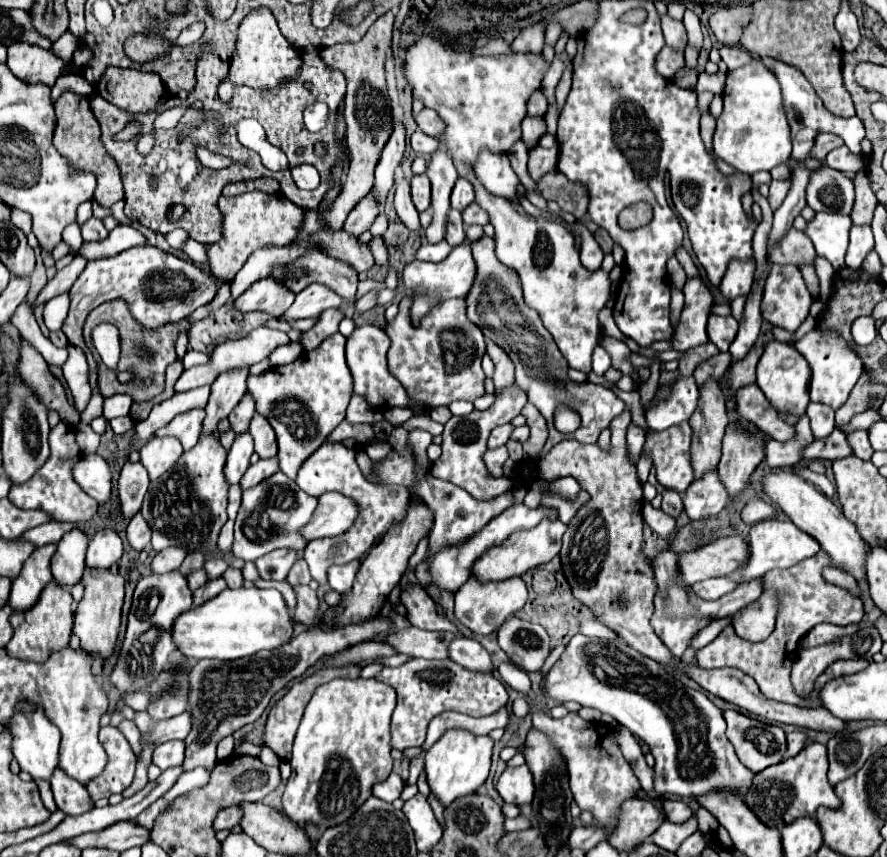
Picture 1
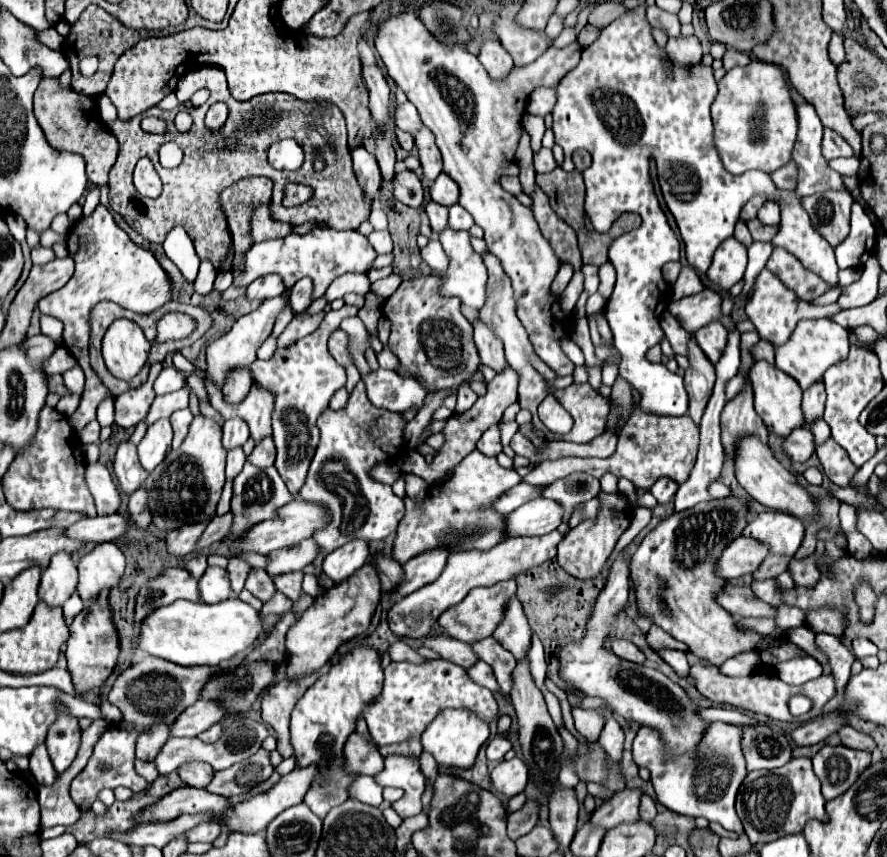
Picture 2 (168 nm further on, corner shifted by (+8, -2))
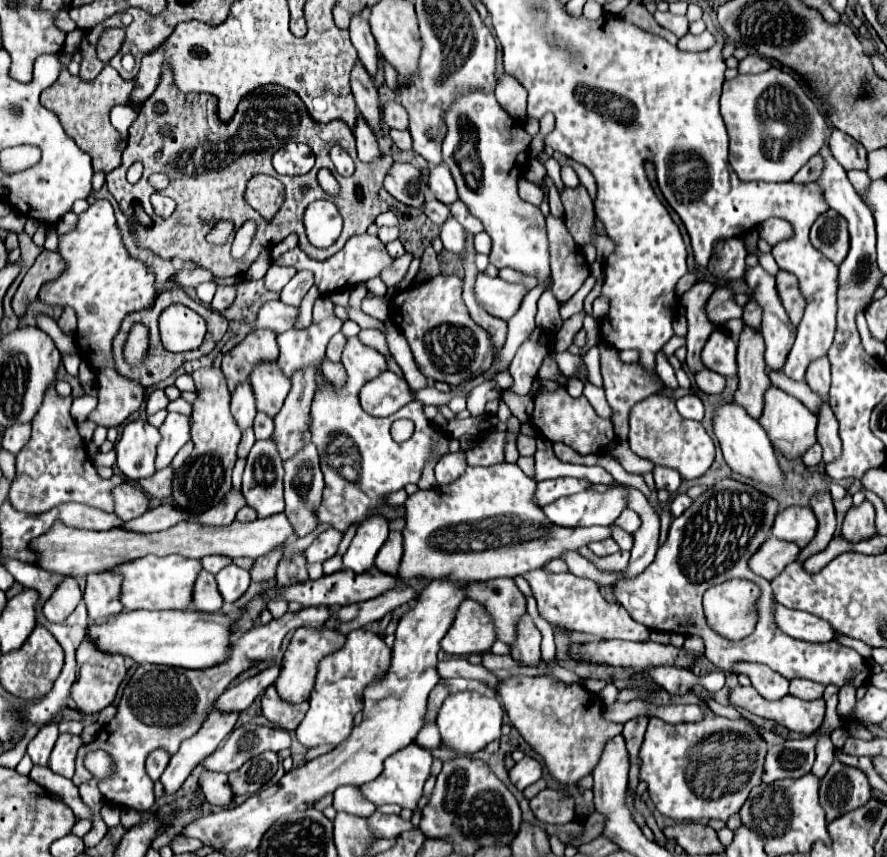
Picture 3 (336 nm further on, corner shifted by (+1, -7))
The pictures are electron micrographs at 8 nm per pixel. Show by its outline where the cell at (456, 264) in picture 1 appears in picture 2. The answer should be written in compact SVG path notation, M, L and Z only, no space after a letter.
M446 227L444 233L438 235L438 241L442 241L442 247L444 247L446 255L450 257L448 271L442 277L444 283L442 283L440 293L444 293L444 297L458 297L464 305L478 311L486 301L486 265L482 263L482 257L478 253L474 253L474 249L470 247L470 233L454 231L454 229Z

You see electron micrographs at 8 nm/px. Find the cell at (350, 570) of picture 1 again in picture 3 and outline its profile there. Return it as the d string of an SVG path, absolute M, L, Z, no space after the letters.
M375 518L375 522L367 522L367 526L359 526L355 538L351 540L349 550L343 556L343 568L353 570L357 574L367 572L379 548L387 540L389 534L389 522L383 522L383 518Z

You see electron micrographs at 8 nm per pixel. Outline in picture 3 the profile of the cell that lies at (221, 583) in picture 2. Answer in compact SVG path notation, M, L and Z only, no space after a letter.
M233 564L225 566L215 576L215 580L217 580L217 588L219 588L223 602L229 602L229 604L239 600L249 588L249 572L243 568L237 568Z

